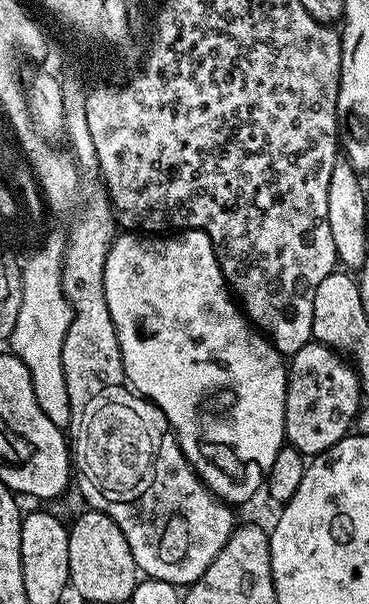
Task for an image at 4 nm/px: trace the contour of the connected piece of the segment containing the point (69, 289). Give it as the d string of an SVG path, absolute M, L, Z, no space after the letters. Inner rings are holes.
M101 198L92 204L92 216L76 216L69 224L66 224L67 244L64 250L64 261L61 266L61 284L65 298L72 307L72 321L69 329L66 330L65 341L62 343L62 370L65 371L66 387L69 390L70 410L72 411L72 420L66 429L67 435L70 437L70 455L74 461L75 471L80 480L80 492L84 495L84 500L89 509L101 511L102 514L109 515L110 518L118 524L122 533L125 534L127 542L129 542L130 551L134 556L134 562L137 564L139 571L145 577L153 580L161 580L162 582L170 582L177 586L191 586L196 579L203 574L206 566L210 566L210 562L214 562L214 558L218 554L218 550L222 550L222 546L226 546L226 542L230 538L232 529L237 527L238 520L232 517L233 509L225 504L223 500L212 495L205 484L200 480L200 475L192 471L188 465L188 459L182 454L179 442L176 441L176 433L168 427L168 419L162 414L162 410L157 404L149 403L149 401L134 394L124 375L124 359L120 353L118 346L118 334L114 322L110 318L110 306L106 306L106 286L104 285L104 271L106 270L106 258L113 240L118 235L118 225L116 217L110 207L107 199Z

